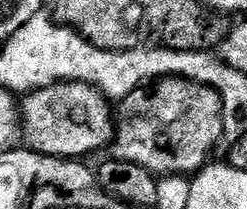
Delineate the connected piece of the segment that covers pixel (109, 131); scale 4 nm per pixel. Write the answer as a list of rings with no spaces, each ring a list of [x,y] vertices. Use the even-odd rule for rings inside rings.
[[[54,82],[51,86],[33,89],[21,102],[21,130],[31,137],[30,145],[34,149],[53,154],[57,158],[79,160],[82,154],[91,154],[108,145],[114,139],[117,125],[116,115],[111,115],[112,103],[97,86],[85,82]]]

